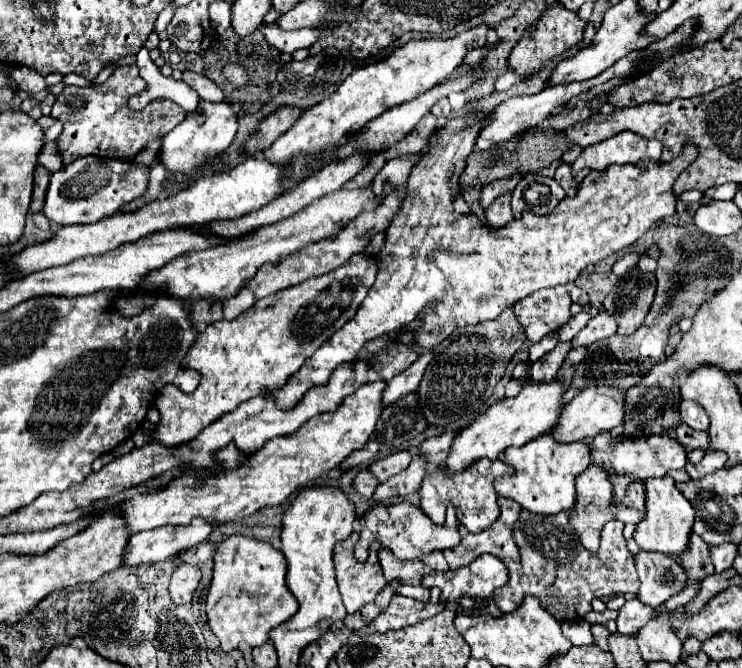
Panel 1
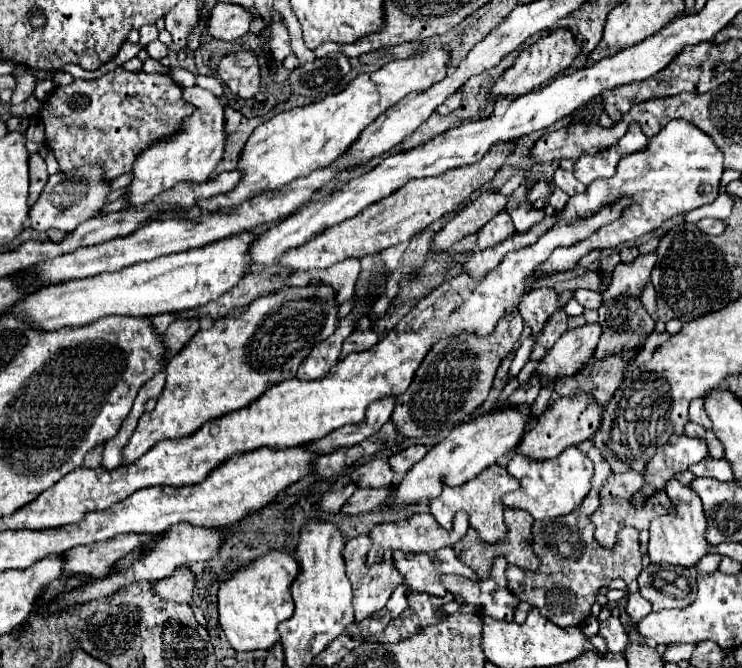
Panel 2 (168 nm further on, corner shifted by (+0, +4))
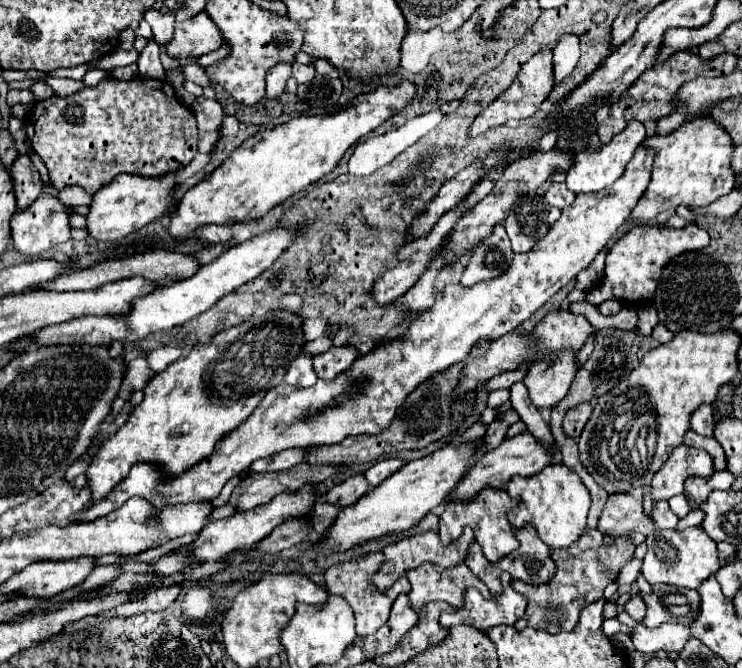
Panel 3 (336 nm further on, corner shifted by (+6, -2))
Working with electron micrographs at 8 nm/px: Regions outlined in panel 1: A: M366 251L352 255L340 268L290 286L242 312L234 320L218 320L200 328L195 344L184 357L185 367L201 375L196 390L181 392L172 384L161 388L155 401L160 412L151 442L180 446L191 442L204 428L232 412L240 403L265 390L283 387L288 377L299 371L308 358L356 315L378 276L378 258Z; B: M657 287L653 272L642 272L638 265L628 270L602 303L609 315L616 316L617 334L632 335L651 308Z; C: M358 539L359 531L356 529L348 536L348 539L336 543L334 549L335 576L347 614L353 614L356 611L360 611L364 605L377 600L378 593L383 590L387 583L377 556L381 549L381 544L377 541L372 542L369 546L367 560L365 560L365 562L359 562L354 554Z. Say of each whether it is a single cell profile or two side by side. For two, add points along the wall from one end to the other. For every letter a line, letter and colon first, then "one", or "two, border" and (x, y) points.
A: one
B: one
C: one

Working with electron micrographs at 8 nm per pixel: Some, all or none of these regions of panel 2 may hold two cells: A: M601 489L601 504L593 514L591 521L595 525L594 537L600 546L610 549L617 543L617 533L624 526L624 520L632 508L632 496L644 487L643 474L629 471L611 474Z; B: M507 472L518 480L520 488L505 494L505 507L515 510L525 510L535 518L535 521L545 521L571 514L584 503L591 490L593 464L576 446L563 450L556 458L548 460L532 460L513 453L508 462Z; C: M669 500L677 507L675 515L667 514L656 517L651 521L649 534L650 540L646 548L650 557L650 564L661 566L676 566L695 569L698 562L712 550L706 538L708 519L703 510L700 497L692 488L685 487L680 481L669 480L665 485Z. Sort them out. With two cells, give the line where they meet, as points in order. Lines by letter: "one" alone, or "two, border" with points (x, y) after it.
A: one
B: one
C: one

